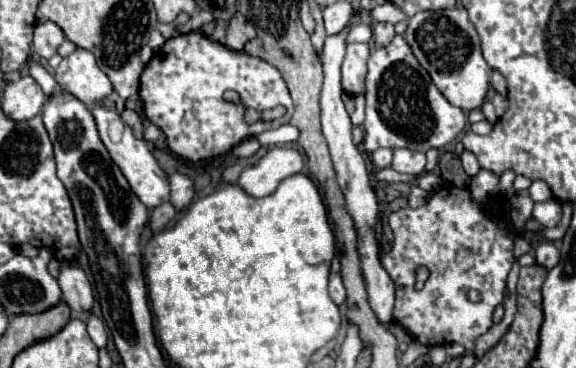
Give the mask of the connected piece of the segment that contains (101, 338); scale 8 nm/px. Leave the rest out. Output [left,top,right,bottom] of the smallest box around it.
[87,317,107,349]

